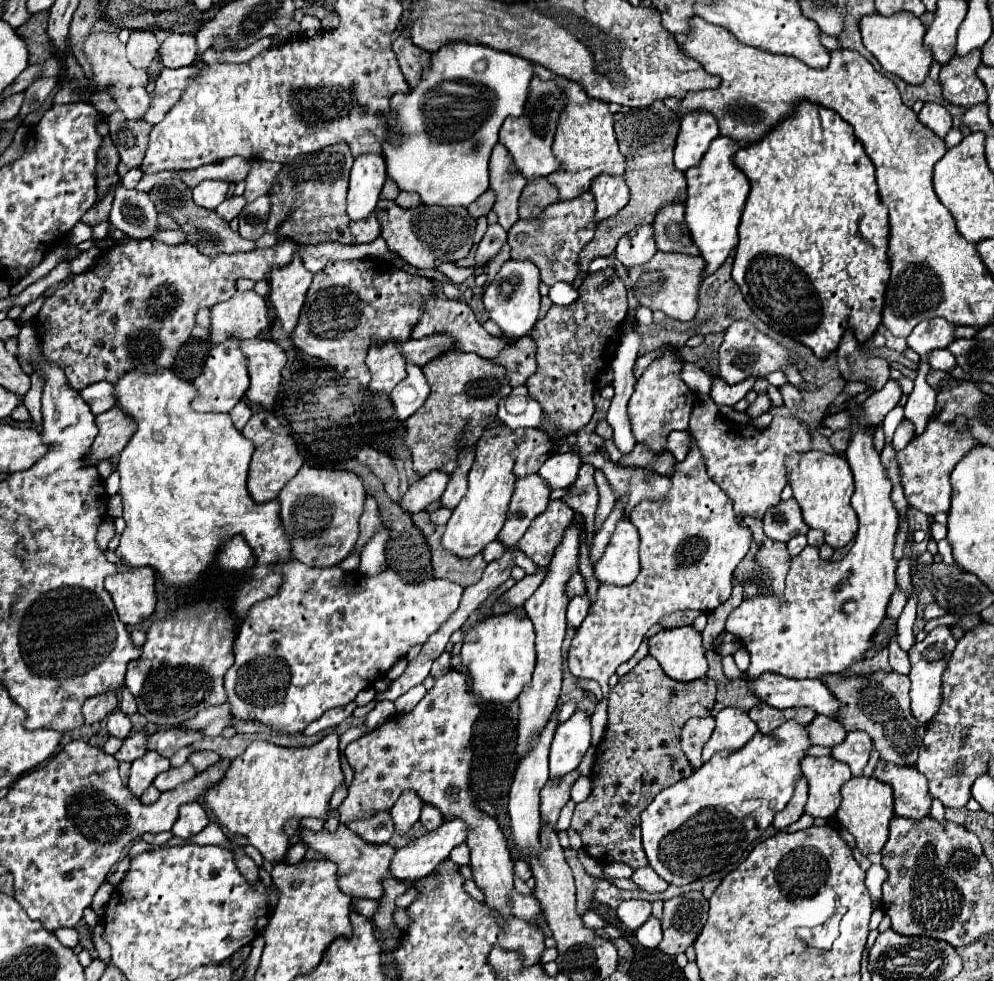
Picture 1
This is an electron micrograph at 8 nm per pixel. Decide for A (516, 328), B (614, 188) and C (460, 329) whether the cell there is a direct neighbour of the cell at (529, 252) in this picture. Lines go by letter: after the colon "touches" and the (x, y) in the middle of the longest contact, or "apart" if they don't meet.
A: touches (531, 263)
B: touches (595, 205)
C: apart

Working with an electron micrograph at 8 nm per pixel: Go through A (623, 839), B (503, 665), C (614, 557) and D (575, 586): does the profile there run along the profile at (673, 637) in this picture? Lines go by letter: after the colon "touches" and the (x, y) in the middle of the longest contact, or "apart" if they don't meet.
A: touches (669, 676)
B: apart
C: apart
D: apart

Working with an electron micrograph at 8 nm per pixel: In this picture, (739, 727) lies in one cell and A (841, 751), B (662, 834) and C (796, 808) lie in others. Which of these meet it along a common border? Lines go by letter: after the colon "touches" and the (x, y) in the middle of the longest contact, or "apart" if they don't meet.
A: apart
B: touches (731, 750)
C: apart

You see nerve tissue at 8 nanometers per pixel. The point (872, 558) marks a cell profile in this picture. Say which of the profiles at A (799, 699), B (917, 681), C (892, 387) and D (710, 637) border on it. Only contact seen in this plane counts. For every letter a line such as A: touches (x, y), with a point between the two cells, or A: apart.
A: touches (784, 677)
B: apart
C: touches (864, 415)
D: touches (731, 612)

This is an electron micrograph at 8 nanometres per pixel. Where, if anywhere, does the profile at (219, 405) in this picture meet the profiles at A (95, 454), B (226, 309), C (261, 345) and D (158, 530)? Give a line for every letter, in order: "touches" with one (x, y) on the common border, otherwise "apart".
A: apart
B: touches (228, 337)
C: touches (247, 366)
D: touches (200, 411)

